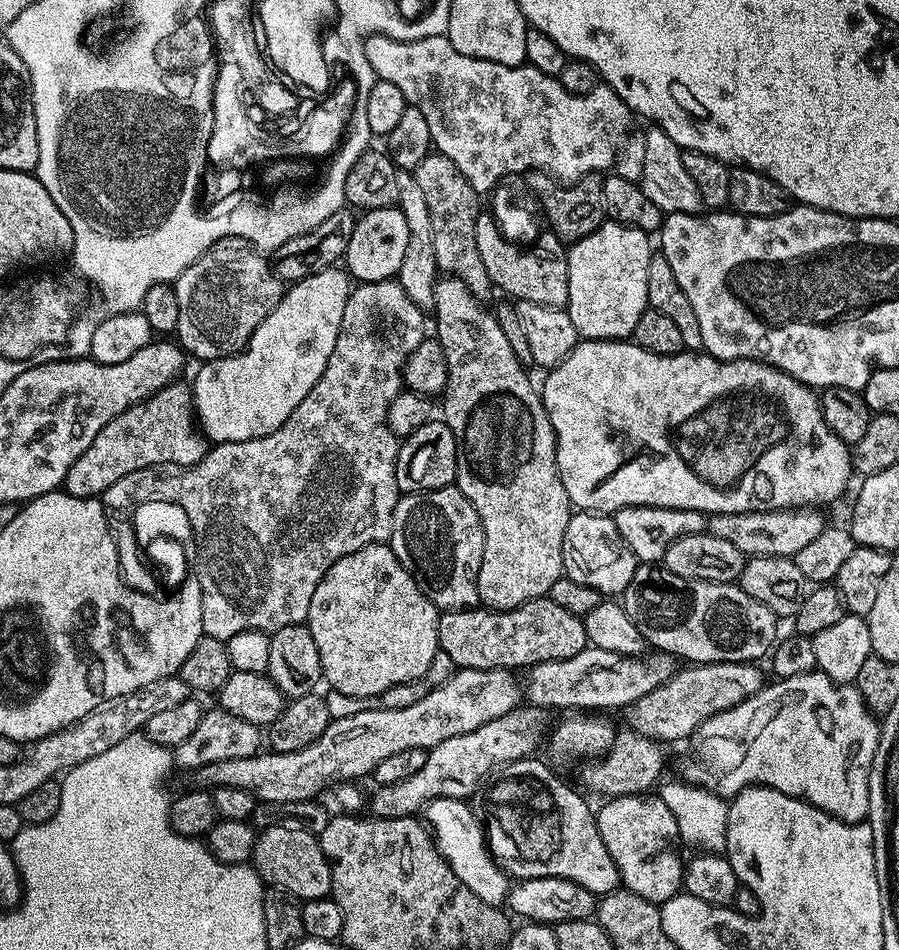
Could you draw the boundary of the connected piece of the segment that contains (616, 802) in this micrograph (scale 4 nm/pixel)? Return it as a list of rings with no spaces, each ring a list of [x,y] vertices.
[[[642,796],[613,797],[607,801],[600,810],[597,809],[594,819],[599,836],[603,838],[603,844],[608,850],[611,860],[615,863],[616,871],[620,875],[621,883],[628,891],[646,898],[657,906],[668,901],[670,897],[677,895],[683,883],[683,865],[680,864],[676,854],[672,850],[662,850],[660,836],[644,838],[640,832],[640,826],[616,826],[626,824],[620,820],[632,820],[632,824],[638,824],[634,820],[674,820],[669,808],[658,798],[653,802],[646,802]]]

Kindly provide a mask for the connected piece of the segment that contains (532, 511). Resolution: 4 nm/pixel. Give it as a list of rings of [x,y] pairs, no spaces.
[[[491,311],[484,316],[478,314],[476,326],[484,334],[484,340],[480,340],[484,356],[466,358],[478,360],[468,364],[476,368],[462,372],[464,376],[454,374],[454,390],[450,393],[455,398],[474,397],[488,388],[488,378],[492,386],[494,378],[494,388],[498,384],[498,388],[512,390],[531,405],[529,423],[534,423],[538,434],[546,436],[538,438],[538,442],[528,442],[532,448],[532,454],[528,454],[530,458],[456,456],[455,487],[460,488],[474,506],[484,531],[484,549],[476,575],[476,595],[487,607],[503,610],[547,597],[550,586],[564,575],[564,535],[568,520],[574,515],[574,505],[556,472],[556,436],[552,433],[537,385],[536,388],[532,385],[525,365],[516,359],[506,334],[502,334],[500,324]]]

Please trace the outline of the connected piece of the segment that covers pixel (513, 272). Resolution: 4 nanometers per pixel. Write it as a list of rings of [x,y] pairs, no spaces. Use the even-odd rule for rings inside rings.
[[[481,211],[476,216],[476,229],[472,232],[474,252],[480,255],[480,264],[484,272],[513,300],[525,300],[535,304],[551,304],[560,306],[568,298],[568,272],[550,272],[536,264],[530,258],[531,247],[521,246],[519,243],[508,241],[500,231],[501,225],[494,219],[491,211]],[[510,252],[514,252],[514,264],[510,264]]]

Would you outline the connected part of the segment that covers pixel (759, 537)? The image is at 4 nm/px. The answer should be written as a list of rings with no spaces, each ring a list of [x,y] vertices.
[[[787,506],[770,508],[764,512],[717,512],[707,521],[707,531],[718,538],[726,538],[745,557],[787,556],[795,557],[806,542],[814,542],[826,527],[826,520],[816,506]]]

